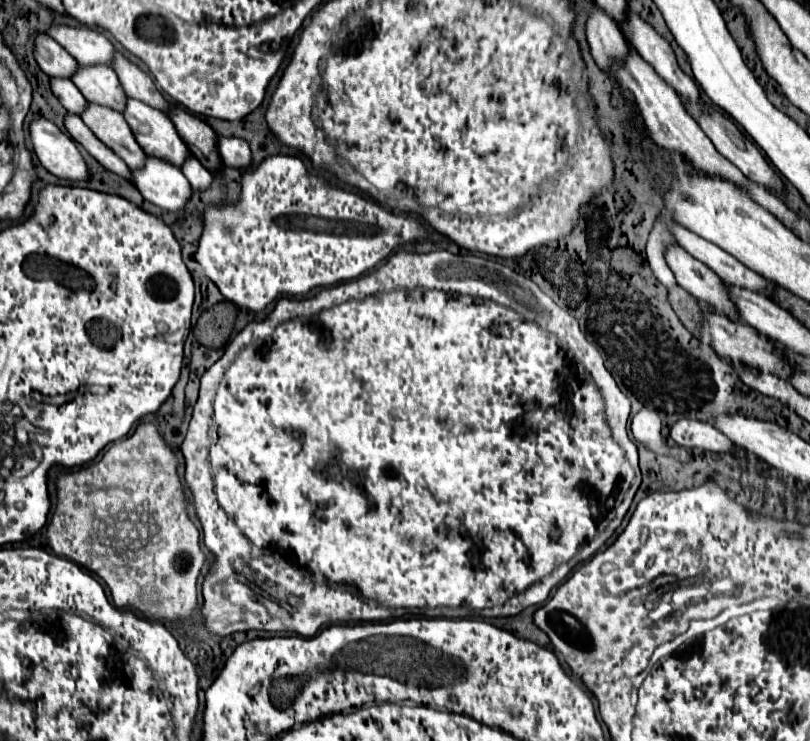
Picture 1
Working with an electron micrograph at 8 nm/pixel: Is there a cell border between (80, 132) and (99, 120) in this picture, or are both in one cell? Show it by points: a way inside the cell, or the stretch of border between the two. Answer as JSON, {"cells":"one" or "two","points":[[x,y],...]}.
{"cells":"two","points":[[81,117],[85,124],[93,131],[93,134],[105,146],[111,148],[117,156],[120,156],[121,160],[124,160],[125,164],[133,170]]}

